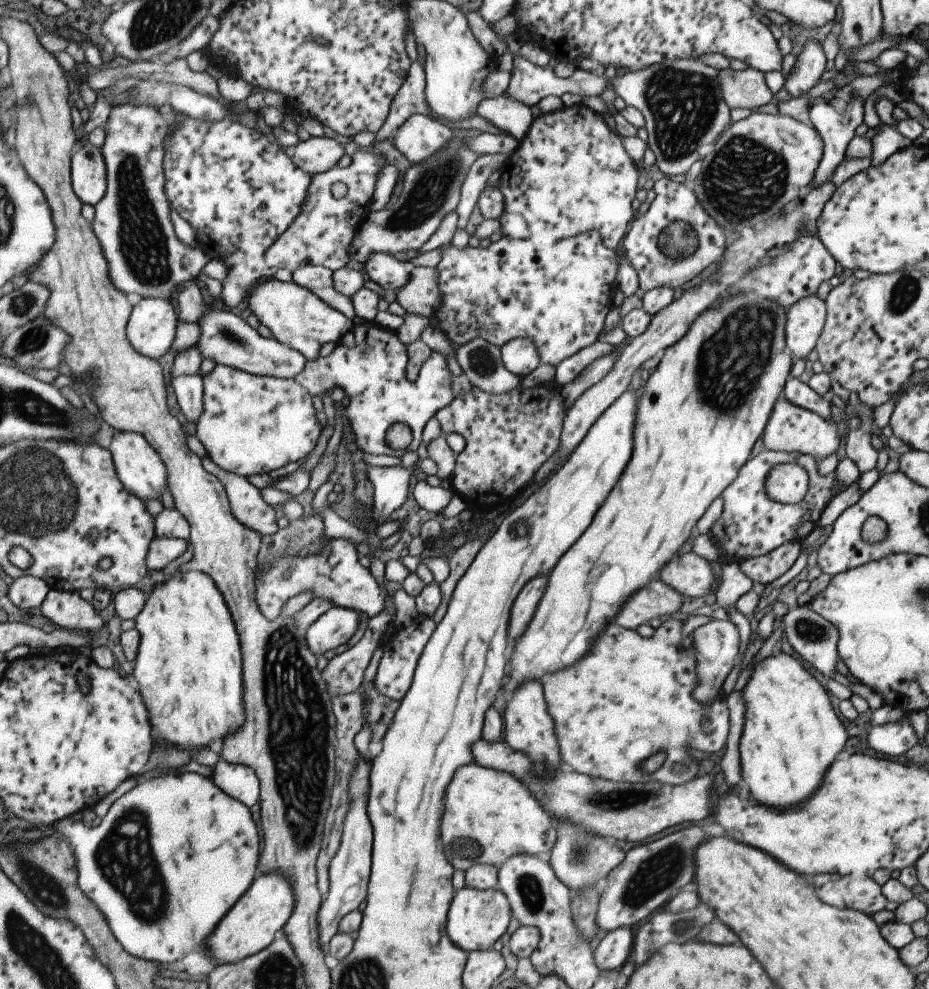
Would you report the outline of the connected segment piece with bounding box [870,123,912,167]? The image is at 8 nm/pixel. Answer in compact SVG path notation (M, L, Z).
M881 123L877 128L877 134L871 139L871 167L879 167L888 156L912 143L893 127Z

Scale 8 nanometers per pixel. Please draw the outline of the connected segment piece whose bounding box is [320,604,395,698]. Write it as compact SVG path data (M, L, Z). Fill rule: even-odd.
M392 604L390 609L371 617L359 641L328 660L320 676L331 698L359 690L363 671L374 648L381 644L380 638L389 631L388 622L393 621L394 611Z

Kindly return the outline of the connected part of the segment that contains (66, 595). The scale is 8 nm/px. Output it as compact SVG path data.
M49 589L40 604L40 611L49 623L65 631L85 630L93 634L106 624L91 603L73 591Z

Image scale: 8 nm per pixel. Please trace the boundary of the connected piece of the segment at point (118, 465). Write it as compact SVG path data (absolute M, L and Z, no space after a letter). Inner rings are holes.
M114 431L107 449L111 453L112 463L119 482L130 493L137 495L142 502L160 496L159 492L166 488L165 467L157 453L140 434L131 431Z

